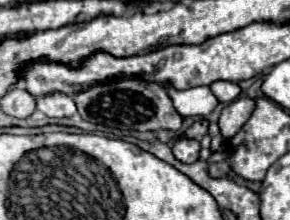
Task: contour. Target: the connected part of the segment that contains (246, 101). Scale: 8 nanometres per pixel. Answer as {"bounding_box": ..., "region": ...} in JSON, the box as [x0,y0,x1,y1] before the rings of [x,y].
{"bounding_box":[218,97,254,141],"region":[[[238,97],[222,111],[218,125],[220,125],[224,139],[230,141],[240,131],[240,127],[248,121],[248,117],[252,113],[250,109],[254,109],[254,101],[250,97]]]}

